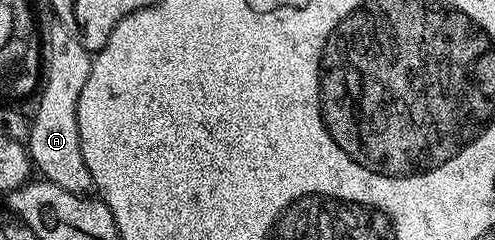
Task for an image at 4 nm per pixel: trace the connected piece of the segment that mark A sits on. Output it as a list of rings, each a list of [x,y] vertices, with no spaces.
[[[56,22],[50,23],[49,33],[43,36],[43,83],[36,97],[37,109],[31,113],[27,151],[34,169],[55,186],[71,190],[71,194],[83,196],[94,191],[91,170],[83,162],[83,150],[79,146],[79,126],[77,125],[77,107],[79,94],[83,94],[83,85],[87,83],[87,74],[91,74],[93,56],[66,28]]]

